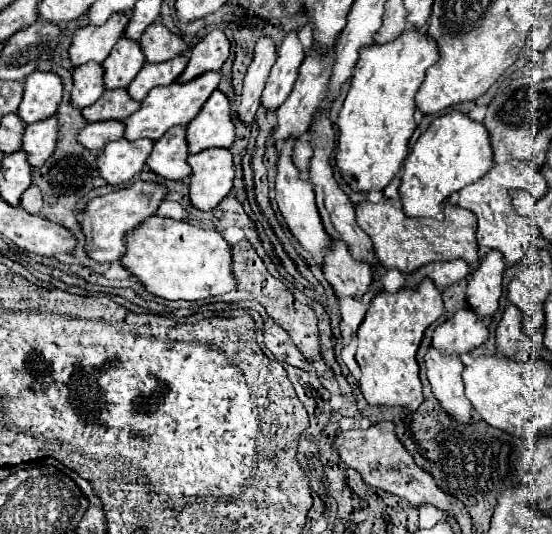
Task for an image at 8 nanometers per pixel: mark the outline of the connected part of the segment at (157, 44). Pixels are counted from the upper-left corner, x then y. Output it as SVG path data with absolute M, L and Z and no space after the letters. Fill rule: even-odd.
M159 21L151 23L143 31L139 45L141 45L141 51L143 51L147 63L163 63L189 49L181 37L169 33Z

